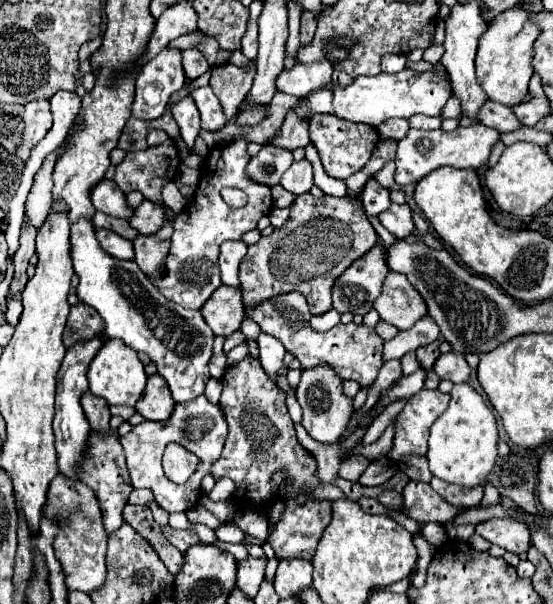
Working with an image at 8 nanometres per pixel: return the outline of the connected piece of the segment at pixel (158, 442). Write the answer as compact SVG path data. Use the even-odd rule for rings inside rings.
M200 395L200 397L196 397L188 403L176 403L172 417L166 419L166 421L144 421L144 423L132 427L132 431L128 435L120 437L120 443L122 443L124 453L126 453L126 465L128 465L134 489L144 489L144 487L152 489L154 497L156 497L156 503L162 509L166 509L168 513L188 511L190 507L194 507L198 503L200 481L202 481L204 475L210 473L210 463L220 457L226 435L228 435L226 417L224 417L224 413L218 405L214 405L206 399L206 395ZM168 443L180 443L188 451L192 451L200 457L198 469L182 485L170 481L164 475L162 455L164 455L164 449L166 449Z

